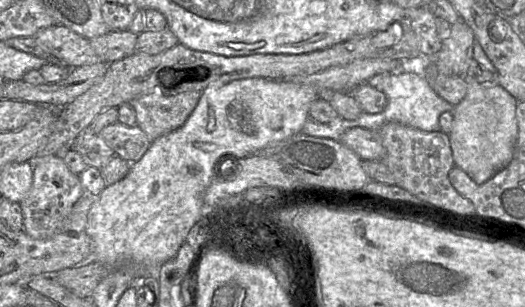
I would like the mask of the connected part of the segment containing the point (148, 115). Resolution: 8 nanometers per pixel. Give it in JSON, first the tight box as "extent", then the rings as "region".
{"extent":[131,91,202,141],"region":[[[188,91],[173,96],[165,96],[157,93],[139,96],[131,102],[136,112],[137,125],[152,141],[171,133],[185,124],[197,106],[201,94],[202,92],[200,91]]]}

